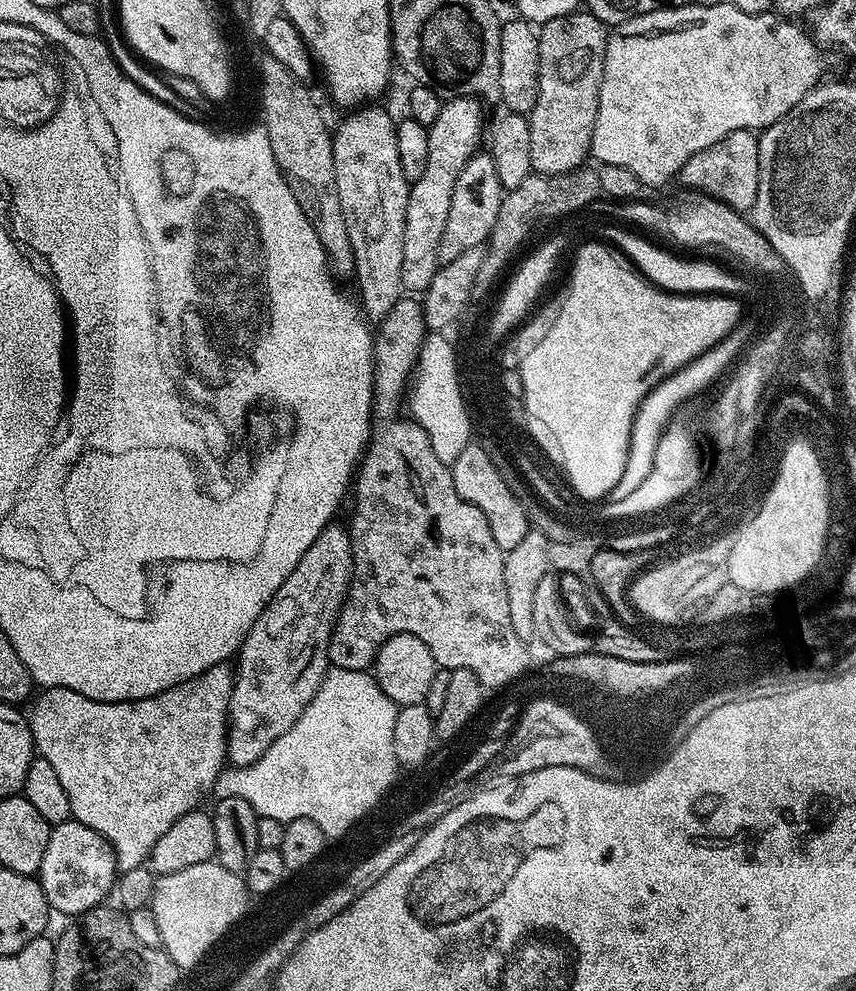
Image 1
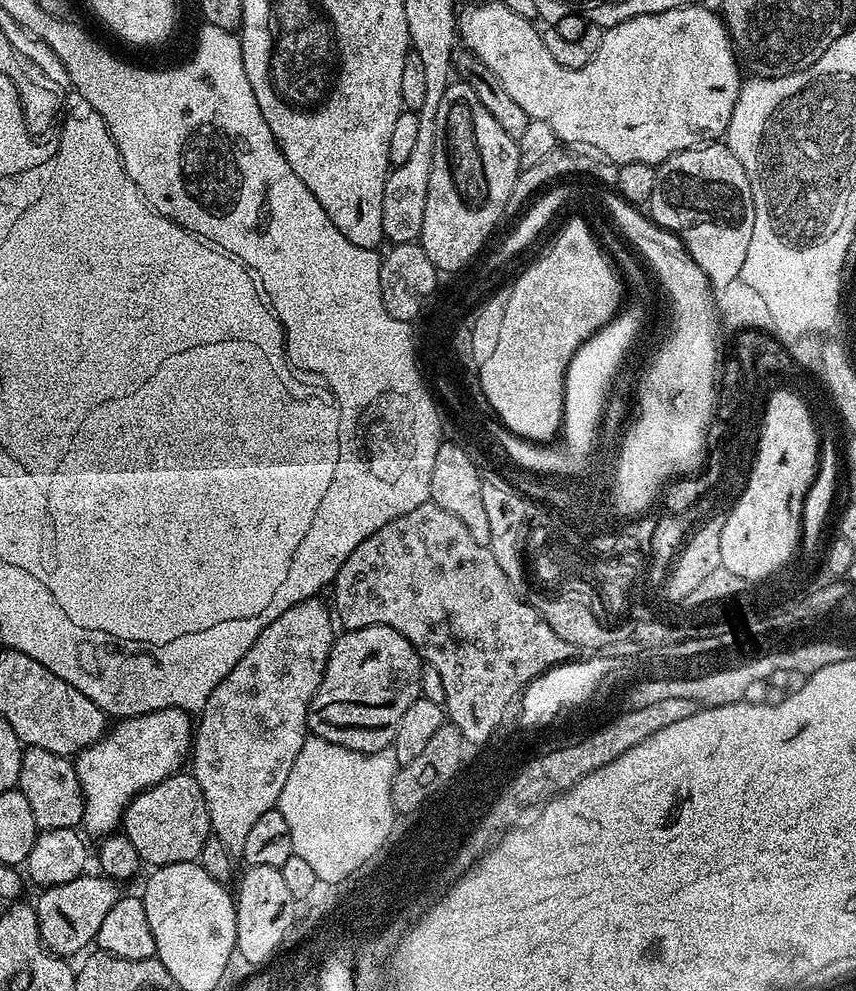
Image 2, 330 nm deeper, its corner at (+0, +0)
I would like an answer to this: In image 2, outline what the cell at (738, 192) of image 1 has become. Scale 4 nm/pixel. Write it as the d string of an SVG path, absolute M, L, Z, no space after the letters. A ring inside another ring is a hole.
M709 142L698 148L691 148L685 152L674 154L670 158L666 158L660 163L656 169L656 185L654 186L654 194L650 201L650 216L660 227L667 229L674 235L680 237L680 240L688 248L688 252L692 255L694 262L702 268L706 274L706 278L711 282L712 287L722 285L725 281L734 278L740 279L740 271L742 270L742 262L746 262L746 250L750 250L750 238L754 234L754 198L750 190L750 182L746 178L746 170L742 166L742 162L738 162L738 158L723 143Z

